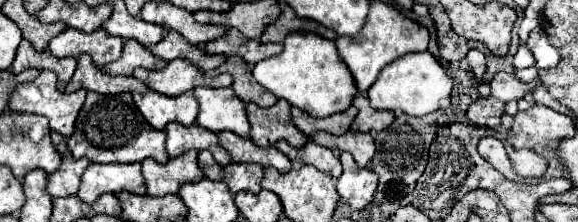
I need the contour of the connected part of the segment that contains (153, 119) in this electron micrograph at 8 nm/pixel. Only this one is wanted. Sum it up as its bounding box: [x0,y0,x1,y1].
[133,91,197,129]

